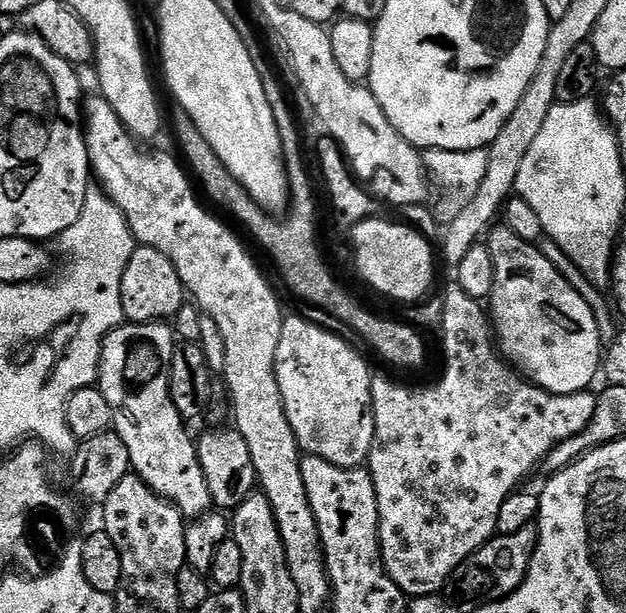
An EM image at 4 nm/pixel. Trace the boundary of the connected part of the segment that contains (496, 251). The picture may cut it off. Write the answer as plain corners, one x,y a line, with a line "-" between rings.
506,226
490,229
485,243
493,258
493,290
489,297
489,319
504,357
526,379
558,396
586,392
601,372
605,340
599,337
599,320
591,304
559,273
559,268
539,249
525,242

